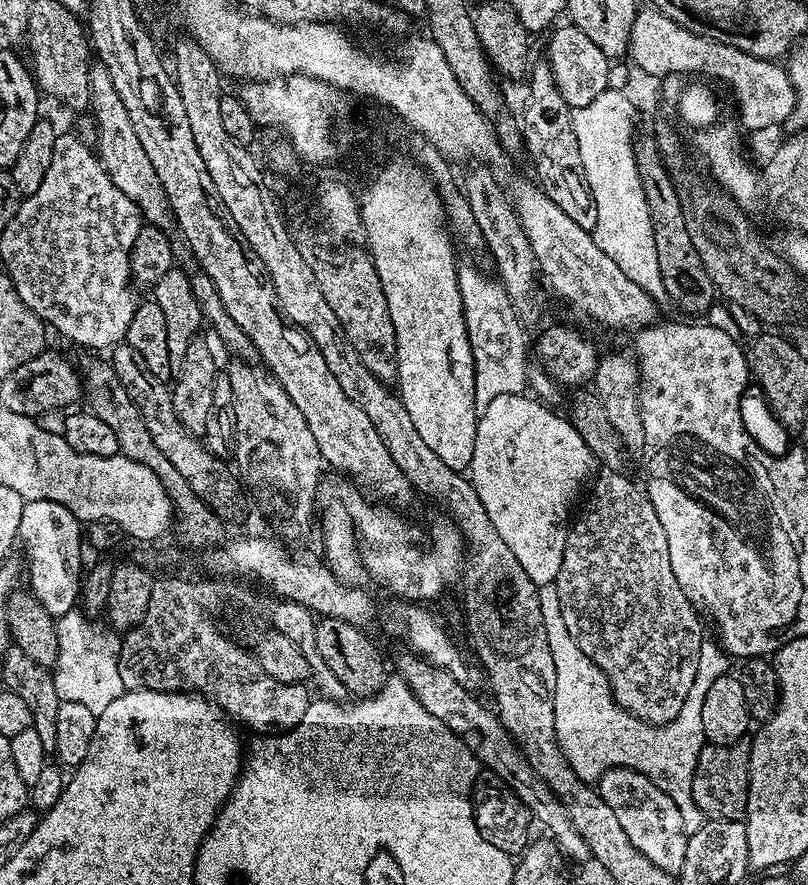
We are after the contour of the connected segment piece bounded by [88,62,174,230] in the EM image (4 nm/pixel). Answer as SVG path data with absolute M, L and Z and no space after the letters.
M96 62L91 65L88 78L90 112L96 115L96 128L100 134L98 155L101 164L114 184L139 207L141 217L151 227L169 229L174 222L169 196L142 142L138 142L134 126L130 126L130 114L126 114L126 106L122 106L122 98L118 98L118 90L114 90L114 82L110 82L110 74L103 64Z

